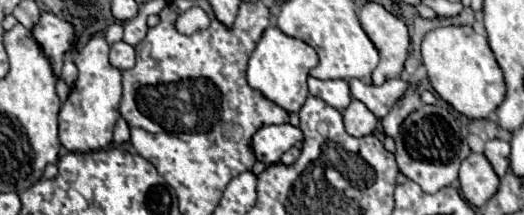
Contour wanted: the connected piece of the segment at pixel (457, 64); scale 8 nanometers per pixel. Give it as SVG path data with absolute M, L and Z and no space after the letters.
M437 27L423 37L421 53L433 89L467 119L489 119L497 103L505 99L505 79L487 37L477 35L471 27Z

